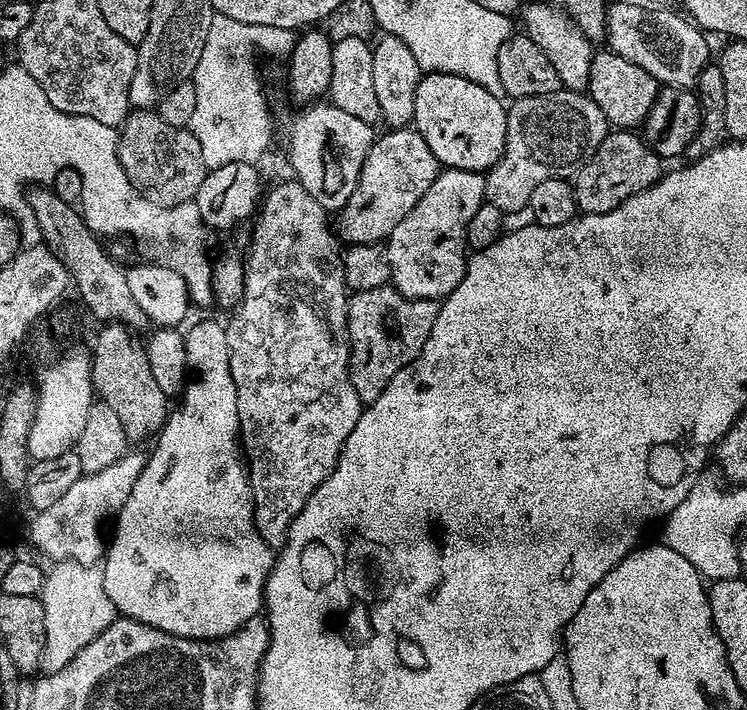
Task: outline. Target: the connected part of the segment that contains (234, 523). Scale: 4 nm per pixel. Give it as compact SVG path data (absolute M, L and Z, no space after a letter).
M200 320L192 329L184 332L186 342L186 362L188 363L189 381L179 397L180 405L173 407L168 413L168 421L160 429L151 445L152 456L144 461L142 474L134 482L130 490L130 498L122 506L120 513L114 518L116 533L110 536L106 555L102 560L106 594L116 607L121 617L128 617L140 623L149 624L164 630L168 634L180 635L187 640L218 640L228 636L242 627L250 618L261 615L264 608L264 583L272 572L274 549L258 534L256 524L252 521L252 487L248 481L248 470L238 447L240 427L238 426L238 394L234 386L234 378L230 378L230 350L228 349L228 330L223 323L216 320Z

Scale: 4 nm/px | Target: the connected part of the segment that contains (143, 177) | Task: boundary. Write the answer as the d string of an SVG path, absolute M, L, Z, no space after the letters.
M132 110L125 117L123 124L118 128L118 158L122 162L122 170L130 178L140 193L150 202L173 208L187 200L195 200L198 186L202 186L209 169L202 162L202 146L198 146L198 138L194 138L191 127L179 128L170 126L166 118L160 116L156 110Z

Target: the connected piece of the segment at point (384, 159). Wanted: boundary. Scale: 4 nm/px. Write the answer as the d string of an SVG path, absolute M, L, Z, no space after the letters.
M415 127L393 128L385 133L385 136L377 135L373 139L372 148L362 165L357 189L339 213L338 232L345 245L379 245L387 241L394 226L398 226L398 222L418 206L422 194L434 186L441 174L442 166L438 158L434 158L434 150L426 146L426 138L422 138Z

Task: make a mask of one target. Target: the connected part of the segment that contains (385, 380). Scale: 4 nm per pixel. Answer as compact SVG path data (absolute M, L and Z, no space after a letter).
M385 286L374 290L353 291L348 298L348 377L365 405L374 401L390 386L394 374L402 370L426 346L430 330L438 318L440 304L434 300L406 298L397 288Z

